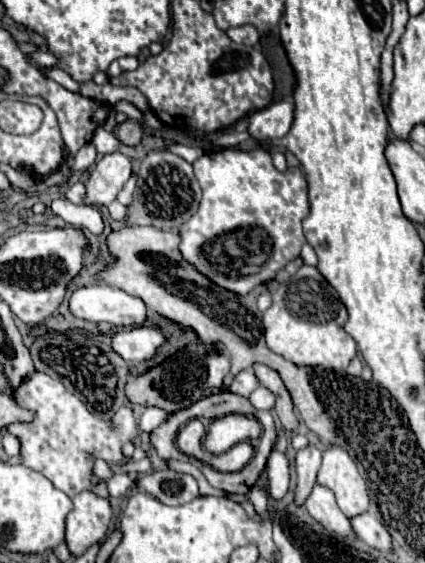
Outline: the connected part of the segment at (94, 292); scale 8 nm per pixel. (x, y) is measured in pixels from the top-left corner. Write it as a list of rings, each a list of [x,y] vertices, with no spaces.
[[[106,284],[74,290],[68,300],[68,310],[76,318],[94,324],[108,322],[112,326],[140,326],[146,320],[146,304],[140,298]]]

